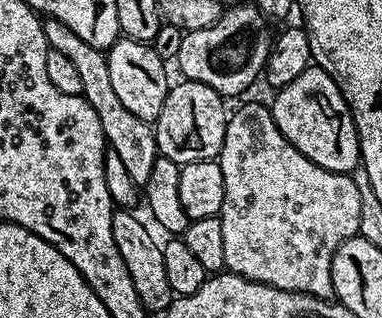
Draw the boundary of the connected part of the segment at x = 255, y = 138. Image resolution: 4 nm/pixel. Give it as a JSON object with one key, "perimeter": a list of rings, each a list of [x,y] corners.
{"perimeter":[[[245,103],[230,114],[219,162],[223,169],[223,205],[219,218],[223,225],[225,271],[275,289],[332,300],[331,261],[339,245],[362,230],[361,191],[354,176],[328,171],[303,157],[279,133],[272,110],[261,103]]]}

